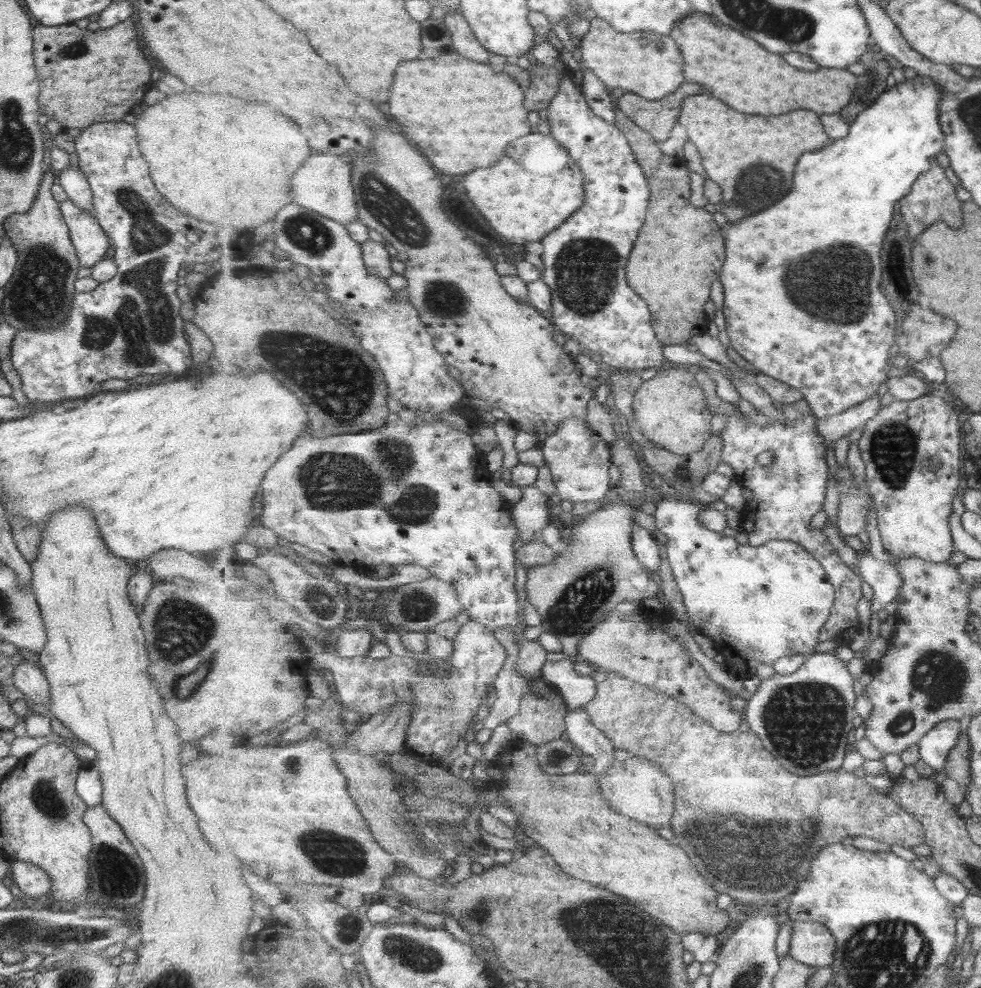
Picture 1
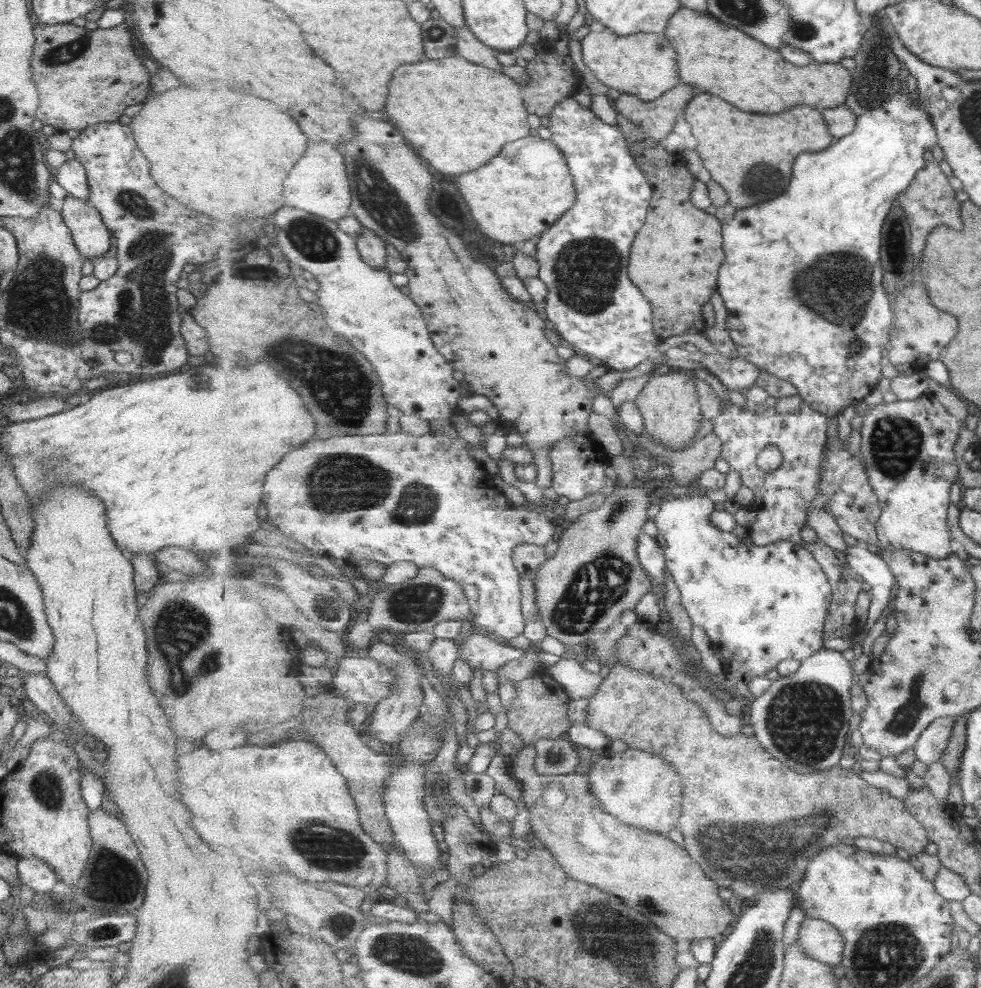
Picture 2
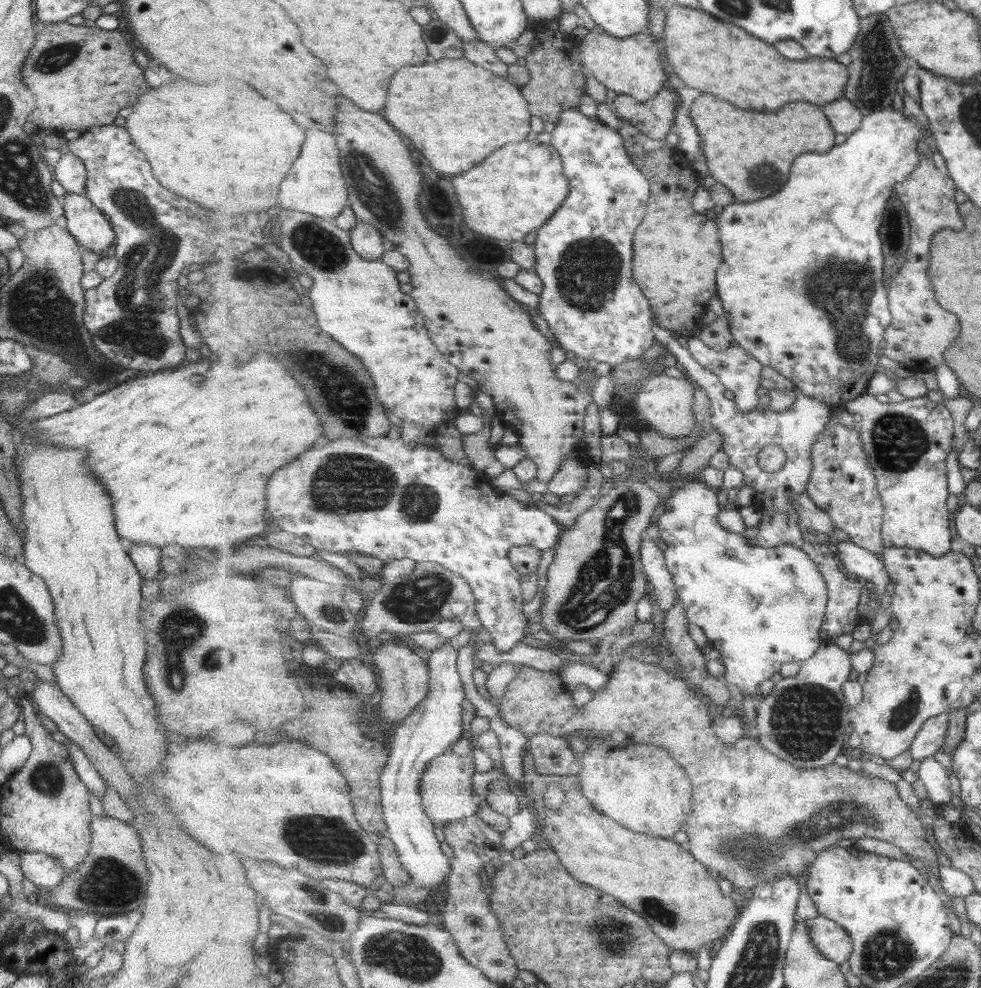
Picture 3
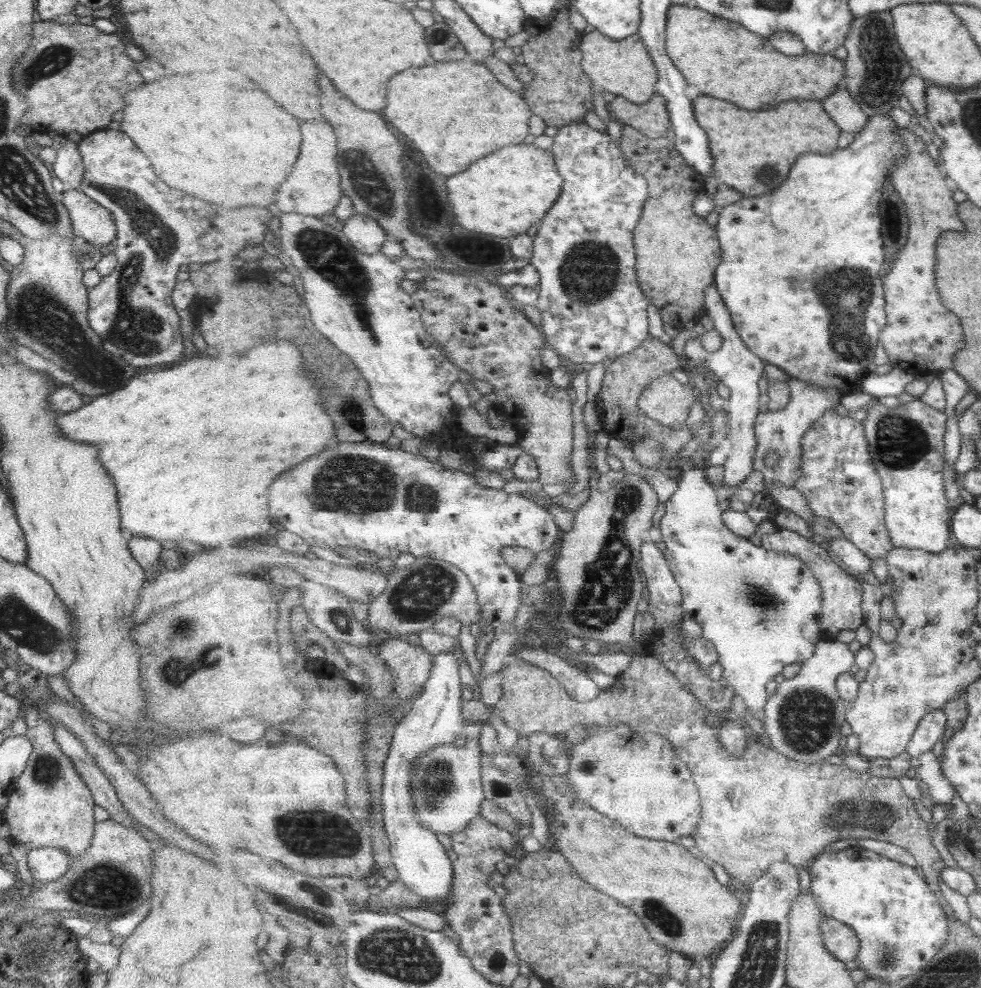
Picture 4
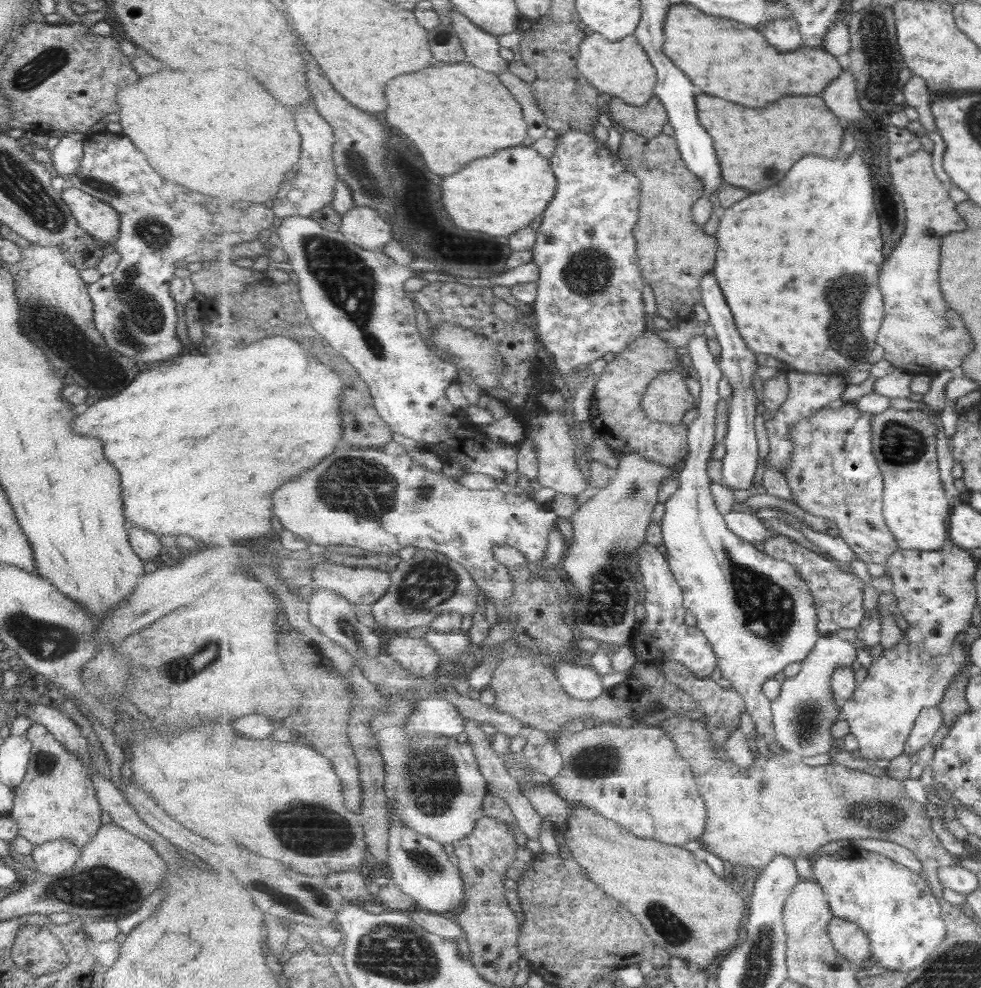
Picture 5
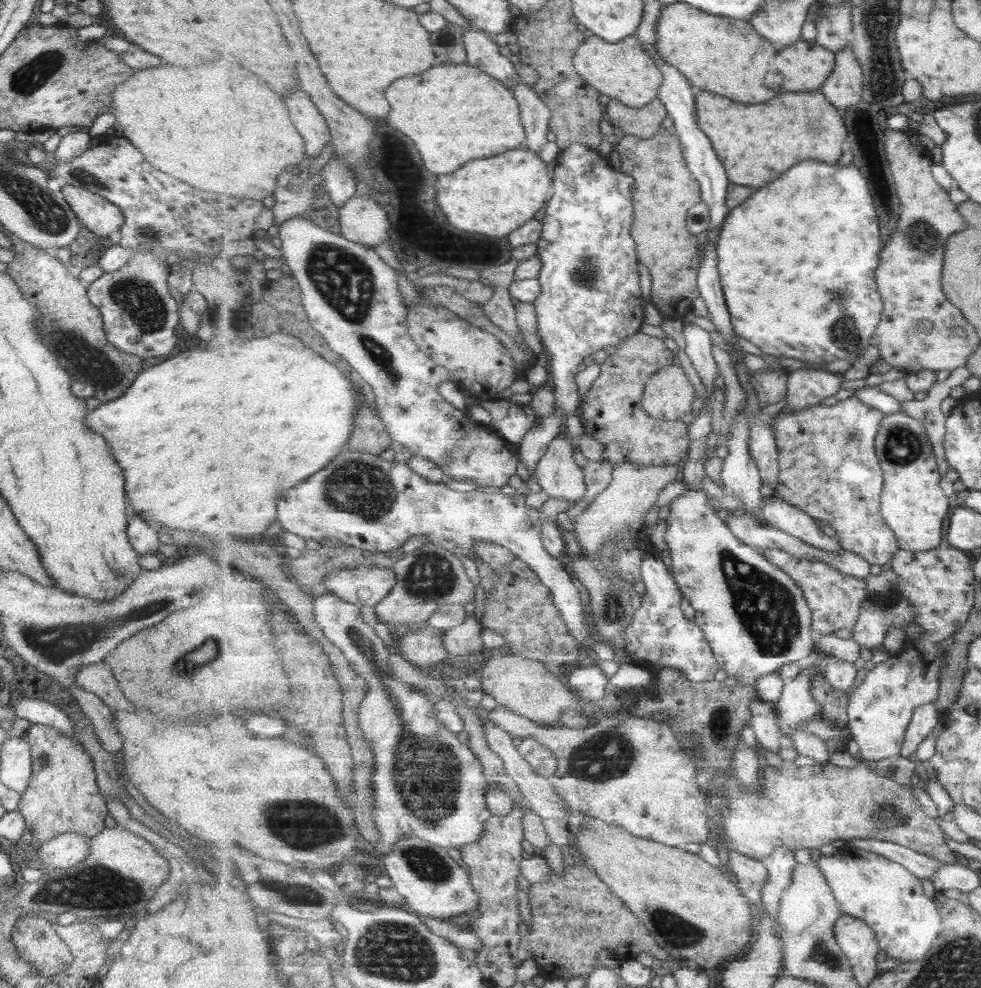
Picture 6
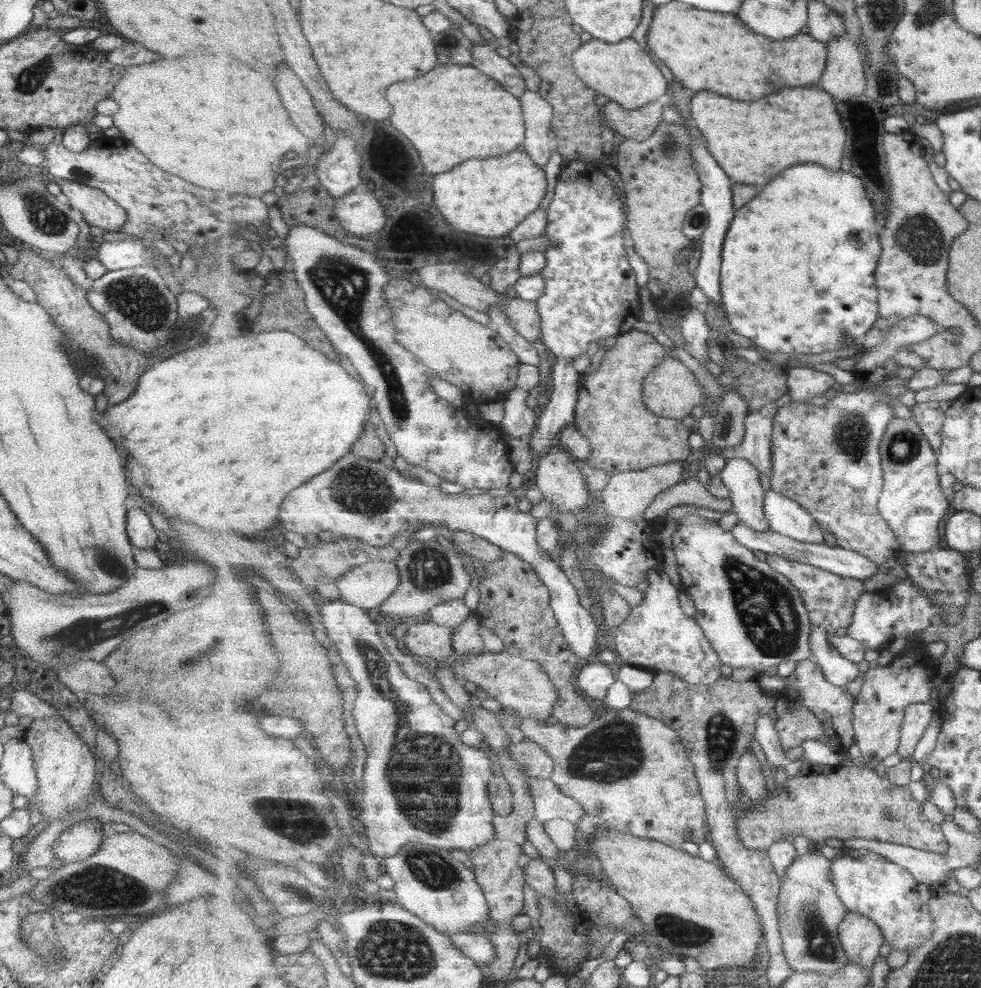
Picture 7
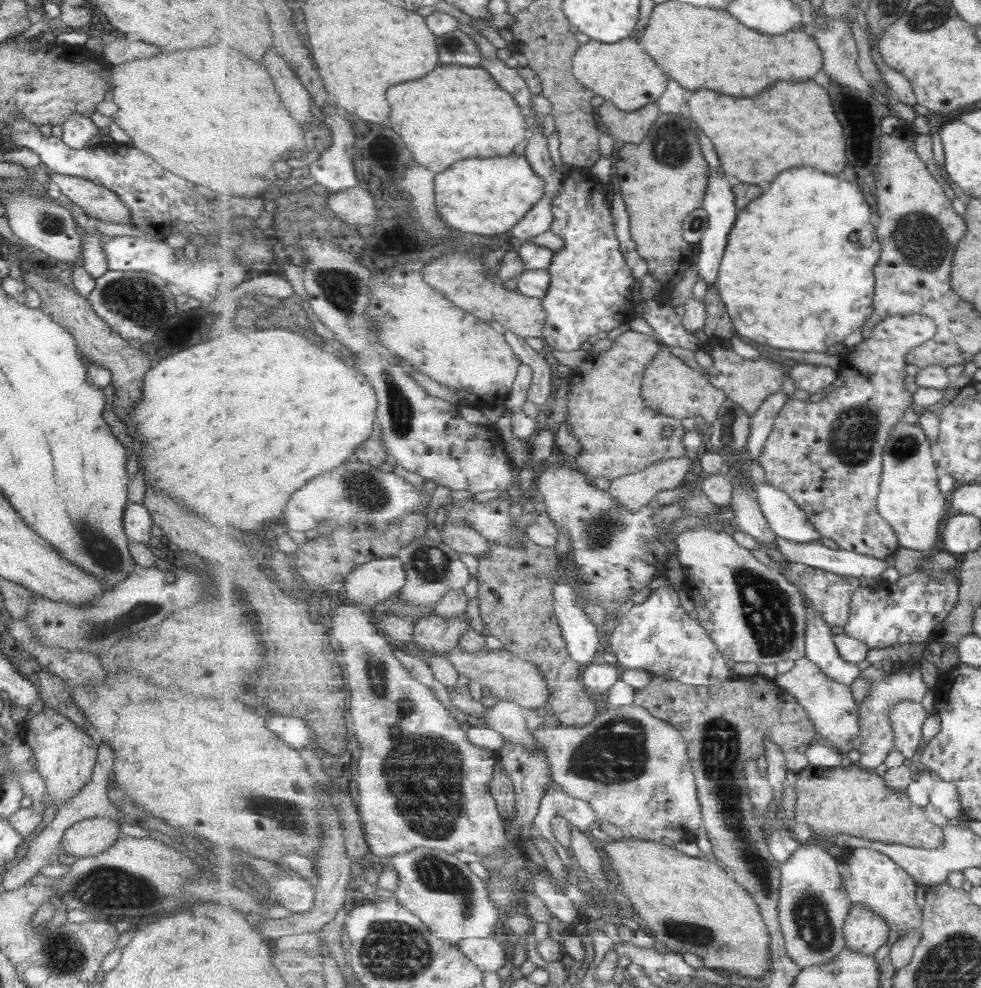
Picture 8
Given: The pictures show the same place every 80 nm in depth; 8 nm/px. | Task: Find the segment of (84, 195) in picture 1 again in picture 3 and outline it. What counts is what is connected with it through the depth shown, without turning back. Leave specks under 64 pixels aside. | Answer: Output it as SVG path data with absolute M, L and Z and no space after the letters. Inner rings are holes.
M70 152L61 155L56 165L51 169L52 180L64 188L66 193L84 194L86 170L83 163Z

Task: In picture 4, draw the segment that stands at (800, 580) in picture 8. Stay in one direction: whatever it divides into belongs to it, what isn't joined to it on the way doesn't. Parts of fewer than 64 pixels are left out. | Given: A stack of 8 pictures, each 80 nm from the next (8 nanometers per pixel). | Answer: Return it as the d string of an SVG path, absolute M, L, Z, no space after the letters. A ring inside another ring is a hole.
M769 516L769 522L760 538L762 548L775 552L789 552L805 562L809 572L815 574L823 589L823 638L835 639L841 630L857 630L859 626L864 625L865 618L861 613L863 612L863 608L861 608L861 602L863 602L861 580L843 567L827 545L818 543L817 540L804 538L801 534L789 531L785 527L773 526L771 518Z

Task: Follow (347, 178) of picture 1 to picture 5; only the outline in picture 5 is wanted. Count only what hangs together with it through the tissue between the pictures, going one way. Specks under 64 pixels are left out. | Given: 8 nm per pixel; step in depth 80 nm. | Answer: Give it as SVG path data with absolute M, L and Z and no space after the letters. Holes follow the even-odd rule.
M313 104L307 108L299 108L297 112L299 132L302 134L302 152L299 166L294 168L294 179L282 184L272 209L279 221L291 216L311 217L313 213L332 204L335 198L335 187L338 179L336 166L333 160L336 136L334 128L317 112Z

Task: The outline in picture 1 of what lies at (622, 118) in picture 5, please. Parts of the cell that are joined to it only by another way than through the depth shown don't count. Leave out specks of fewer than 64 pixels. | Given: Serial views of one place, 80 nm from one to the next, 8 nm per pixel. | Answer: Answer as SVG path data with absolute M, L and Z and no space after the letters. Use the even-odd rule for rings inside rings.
M685 82L679 87L679 90L672 92L666 98L661 100L647 100L634 92L627 91L616 99L617 106L628 116L634 120L641 128L644 128L657 142L667 140L673 132L673 126L677 124L679 115L682 111L684 100L687 97L696 94L705 94L709 90L705 90L701 84L693 84Z

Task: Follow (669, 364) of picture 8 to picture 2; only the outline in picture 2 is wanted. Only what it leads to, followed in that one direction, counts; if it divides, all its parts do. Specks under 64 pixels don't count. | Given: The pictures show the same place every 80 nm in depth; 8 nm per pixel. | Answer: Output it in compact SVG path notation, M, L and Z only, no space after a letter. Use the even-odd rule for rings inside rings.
M673 369L663 375L654 375L646 382L635 401L644 418L646 434L661 441L667 449L681 451L689 447L698 436L703 412L699 404L699 394L693 382L694 376L688 372Z

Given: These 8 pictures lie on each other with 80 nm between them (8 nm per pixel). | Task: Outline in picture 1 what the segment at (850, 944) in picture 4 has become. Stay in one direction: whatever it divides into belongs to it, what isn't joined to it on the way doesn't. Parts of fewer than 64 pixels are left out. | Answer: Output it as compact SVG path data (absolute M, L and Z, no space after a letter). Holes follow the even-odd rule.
M794 921L788 954L809 967L835 964L837 937L826 925L810 921Z

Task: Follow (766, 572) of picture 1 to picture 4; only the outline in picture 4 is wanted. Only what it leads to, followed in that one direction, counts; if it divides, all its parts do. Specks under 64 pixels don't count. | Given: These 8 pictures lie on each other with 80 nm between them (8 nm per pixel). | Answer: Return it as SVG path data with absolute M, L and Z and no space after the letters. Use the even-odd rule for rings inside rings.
M697 465L691 470L682 472L678 476L679 484L675 495L665 504L666 511L660 520L660 530L662 533L661 540L666 545L664 552L669 567L675 575L676 581L682 590L684 618L693 618L702 628L703 636L709 639L718 650L718 662L723 668L722 678L727 681L727 685L736 690L736 694L743 698L743 704L751 710L755 718L764 722L767 702L769 702L770 693L767 690L767 685L772 680L775 680L777 674L781 674L787 665L795 663L804 663L809 660L816 651L816 644L823 638L822 620L823 620L823 589L819 584L817 577L812 572L809 572L807 564L799 560L797 556L789 554L789 552L775 552L770 549L762 548L762 545L755 546L744 536L733 532L723 520L724 511L719 506L717 494L715 494L716 486L714 486L707 477L705 466Z

